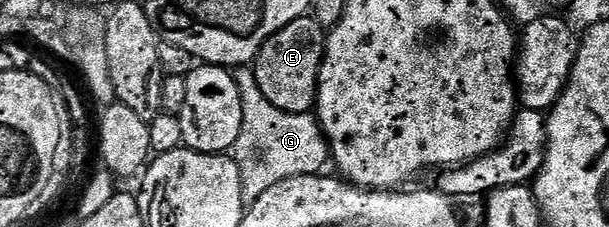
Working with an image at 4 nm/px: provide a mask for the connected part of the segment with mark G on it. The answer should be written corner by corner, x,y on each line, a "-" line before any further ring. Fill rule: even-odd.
238,67
235,75
241,95
241,111
237,140
231,152
241,165
241,185
246,201
257,200
259,194
263,194
263,190
271,190
275,182
296,176
318,175
324,169
321,167
330,163
331,153
316,115
308,112
284,112
279,110
279,106
267,102
267,94
259,90
259,82
252,67

